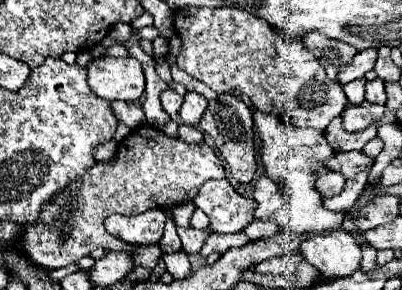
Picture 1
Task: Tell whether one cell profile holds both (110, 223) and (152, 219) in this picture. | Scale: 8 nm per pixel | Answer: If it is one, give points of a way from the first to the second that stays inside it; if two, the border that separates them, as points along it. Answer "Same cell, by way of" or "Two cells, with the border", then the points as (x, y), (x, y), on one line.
Same cell, by way of (138, 229)

